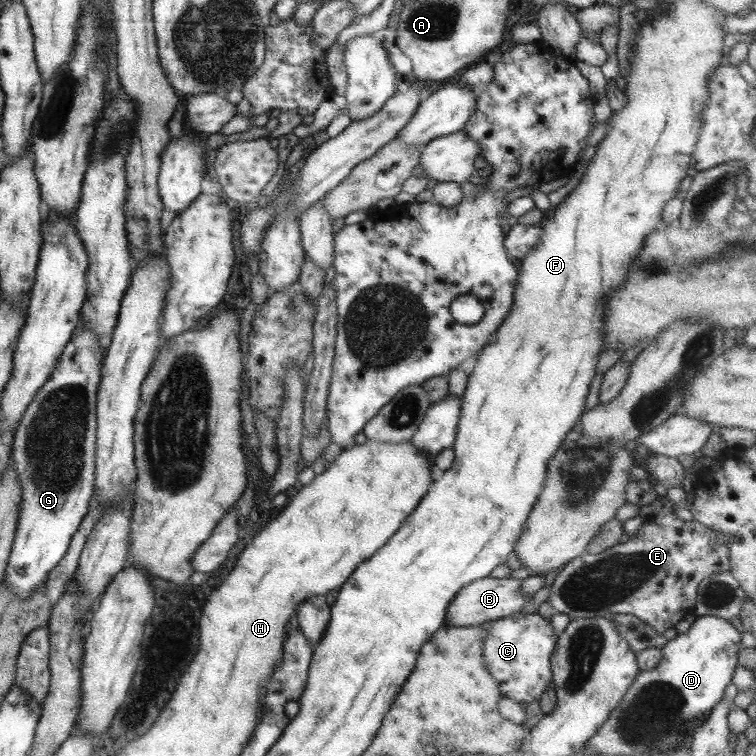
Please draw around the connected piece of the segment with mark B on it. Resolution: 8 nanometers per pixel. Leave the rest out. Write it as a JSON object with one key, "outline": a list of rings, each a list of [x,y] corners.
{"outline":[[[485,577],[469,582],[459,589],[459,592],[451,598],[445,610],[444,625],[451,627],[473,627],[488,623],[489,621],[503,620],[514,613],[519,612],[521,606],[527,604],[531,598],[528,593],[519,589],[520,580],[508,578]]]}

